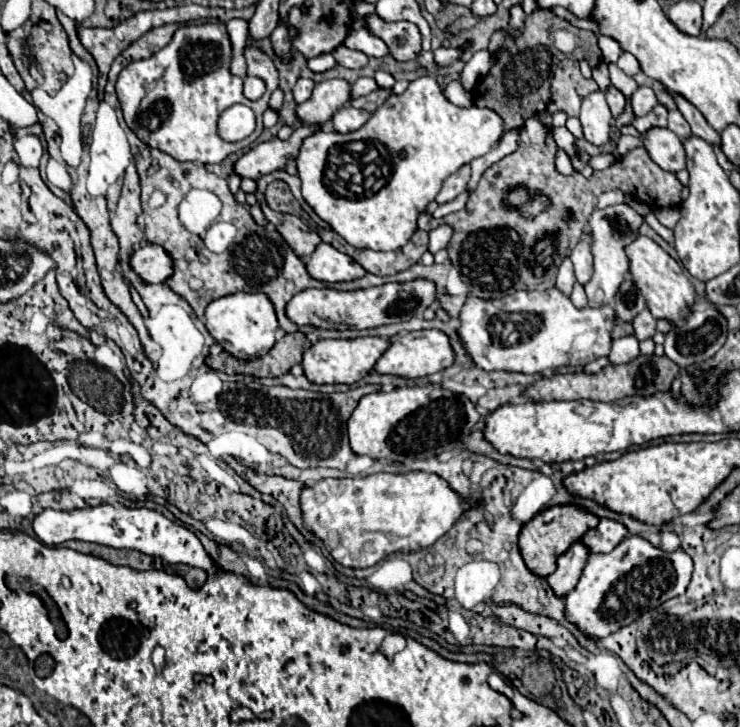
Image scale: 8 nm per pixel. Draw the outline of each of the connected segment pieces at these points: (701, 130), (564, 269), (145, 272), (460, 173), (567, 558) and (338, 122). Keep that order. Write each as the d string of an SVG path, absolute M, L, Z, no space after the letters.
M671 94L671 96L673 96L673 100L675 100L679 112L681 112L681 114L685 116L685 120L689 122L689 126L691 126L691 130L693 130L695 136L707 140L709 144L719 144L719 142L721 142L719 134L707 124L707 120L703 118L703 114L701 114L691 102L687 102L687 100L685 100L683 96L679 96L679 94Z
M565 258L559 266L559 272L557 272L557 284L555 288L561 290L563 294L571 294L573 290L573 284L575 284L575 274L573 274L573 264L571 264L571 258Z
M143 244L137 248L129 258L129 266L141 276L143 282L149 284L161 284L169 278L169 274L173 274L169 254L157 244Z
M461 166L461 170L457 170L455 174L451 174L451 176L445 180L445 184L443 184L441 192L437 194L435 202L437 202L437 204L445 204L445 202L455 200L461 192L465 192L467 182L469 182L469 176L471 176L471 168L469 168L469 166Z
M575 542L565 554L561 554L561 558L557 560L557 570L547 576L547 582L553 588L555 596L563 598L573 590L573 586L579 582L587 558L589 550L581 542Z
M351 104L343 106L341 110L337 110L333 114L333 130L339 132L339 134L347 134L347 132L353 132L353 130L359 130L367 120L369 120L369 112L367 110L359 110L359 108L353 108Z

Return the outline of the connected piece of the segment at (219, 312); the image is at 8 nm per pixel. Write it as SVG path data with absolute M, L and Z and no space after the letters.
M231 294L213 300L205 308L205 328L225 352L239 360L253 360L273 348L279 324L273 304L269 302L269 298L265 298L265 294Z

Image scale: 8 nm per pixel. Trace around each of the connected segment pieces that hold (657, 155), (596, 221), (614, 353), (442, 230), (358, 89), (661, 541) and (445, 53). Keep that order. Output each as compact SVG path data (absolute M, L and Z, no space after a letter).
M651 128L649 132L643 134L643 142L645 142L645 148L649 150L649 156L653 158L653 162L659 164L663 170L679 172L685 168L687 158L685 158L683 142L671 130Z
M627 204L607 206L607 208L595 210L591 214L589 228L591 228L591 248L593 248L593 256L595 256L595 274L593 274L591 282L585 286L591 308L611 304L613 296L617 294L617 290L625 278L627 266L629 266L629 260L625 256L625 246L633 238L637 238L641 224L643 224L643 218Z
M625 336L625 338L617 338L611 346L611 352L609 352L609 362L611 364L627 364L631 362L633 358L639 356L639 342L635 336Z
M441 224L435 230L431 230L429 232L429 252L437 252L437 250L445 248L449 238L451 238L451 234L453 234L453 230L449 230L449 226L445 226L445 224Z
M359 78L359 80L351 86L351 96L353 96L353 98L359 98L359 96L365 96L365 94L377 90L377 88L379 88L379 86L377 86L377 82L375 82L373 78Z
M655 532L649 542L665 552L675 552L681 546L681 538L675 532Z
M437 48L437 50L433 50L433 56L435 56L437 66L449 66L459 58L459 50L455 50L455 48Z

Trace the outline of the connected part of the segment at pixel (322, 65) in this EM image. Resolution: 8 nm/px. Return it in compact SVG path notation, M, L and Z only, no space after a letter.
M319 54L319 56L315 56L315 58L309 60L309 68L311 68L313 72L325 72L325 70L333 68L335 64L337 64L337 62L335 62L335 58L333 58L331 54Z

